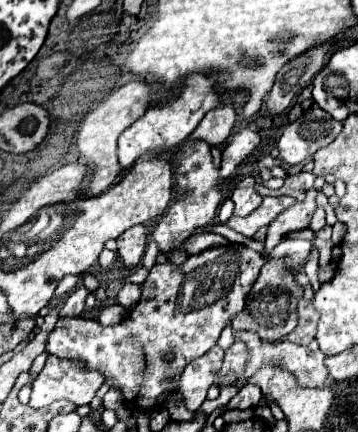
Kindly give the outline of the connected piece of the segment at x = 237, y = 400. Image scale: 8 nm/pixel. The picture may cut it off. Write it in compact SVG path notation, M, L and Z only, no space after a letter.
M253 384L245 385L239 390L237 395L231 399L226 405L228 410L240 409L245 410L249 408L255 408L261 401L262 392L261 389Z

